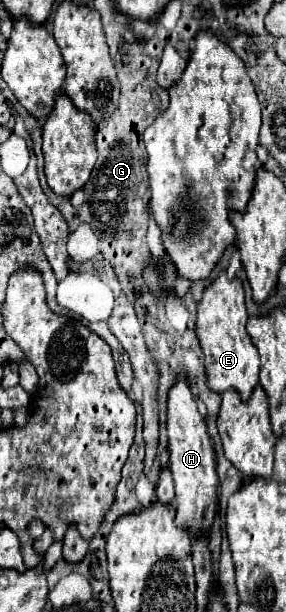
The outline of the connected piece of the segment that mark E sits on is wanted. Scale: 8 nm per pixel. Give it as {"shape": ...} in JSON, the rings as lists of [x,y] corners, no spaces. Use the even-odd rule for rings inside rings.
{"shape":[[[221,271],[217,279],[209,287],[205,287],[201,301],[197,303],[197,337],[205,355],[209,387],[217,393],[237,389],[243,401],[249,399],[253,387],[259,381],[259,355],[245,325],[247,309],[243,283],[239,277],[229,279],[227,271]]]}

